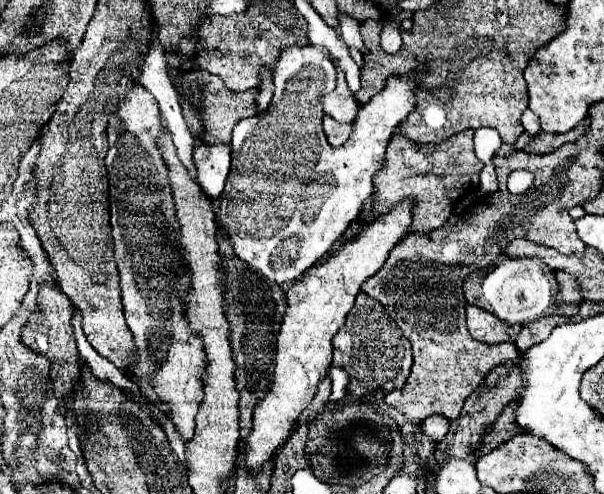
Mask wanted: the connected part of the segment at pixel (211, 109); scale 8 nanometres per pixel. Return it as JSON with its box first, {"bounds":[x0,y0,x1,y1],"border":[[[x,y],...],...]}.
{"bounds":[183,70,257,144],"border":[[[199,70],[199,72],[191,72],[191,74],[185,74],[183,78],[187,78],[189,82],[195,82],[199,80],[201,88],[203,88],[203,100],[201,100],[201,114],[205,118],[205,126],[207,126],[207,132],[205,132],[205,142],[209,144],[229,144],[231,142],[231,130],[233,126],[243,120],[243,118],[249,118],[253,116],[257,110],[255,110],[255,100],[257,100],[257,88],[251,88],[247,92],[233,92],[229,90],[223,80],[219,80],[219,76],[213,76],[205,70]]]}

